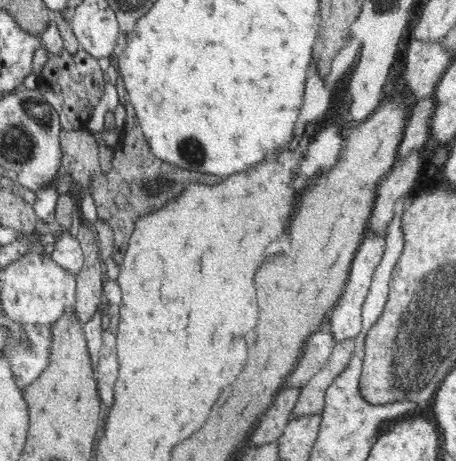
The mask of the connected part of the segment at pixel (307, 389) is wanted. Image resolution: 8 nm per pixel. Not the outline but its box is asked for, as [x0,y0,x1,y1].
[293,341,352,416]

